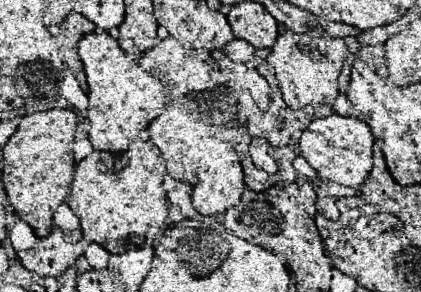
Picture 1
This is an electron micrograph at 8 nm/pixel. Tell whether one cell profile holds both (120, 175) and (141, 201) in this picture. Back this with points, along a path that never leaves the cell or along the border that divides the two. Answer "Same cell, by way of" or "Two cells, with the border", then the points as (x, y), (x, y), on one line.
Same cell, by way of (130, 186)

